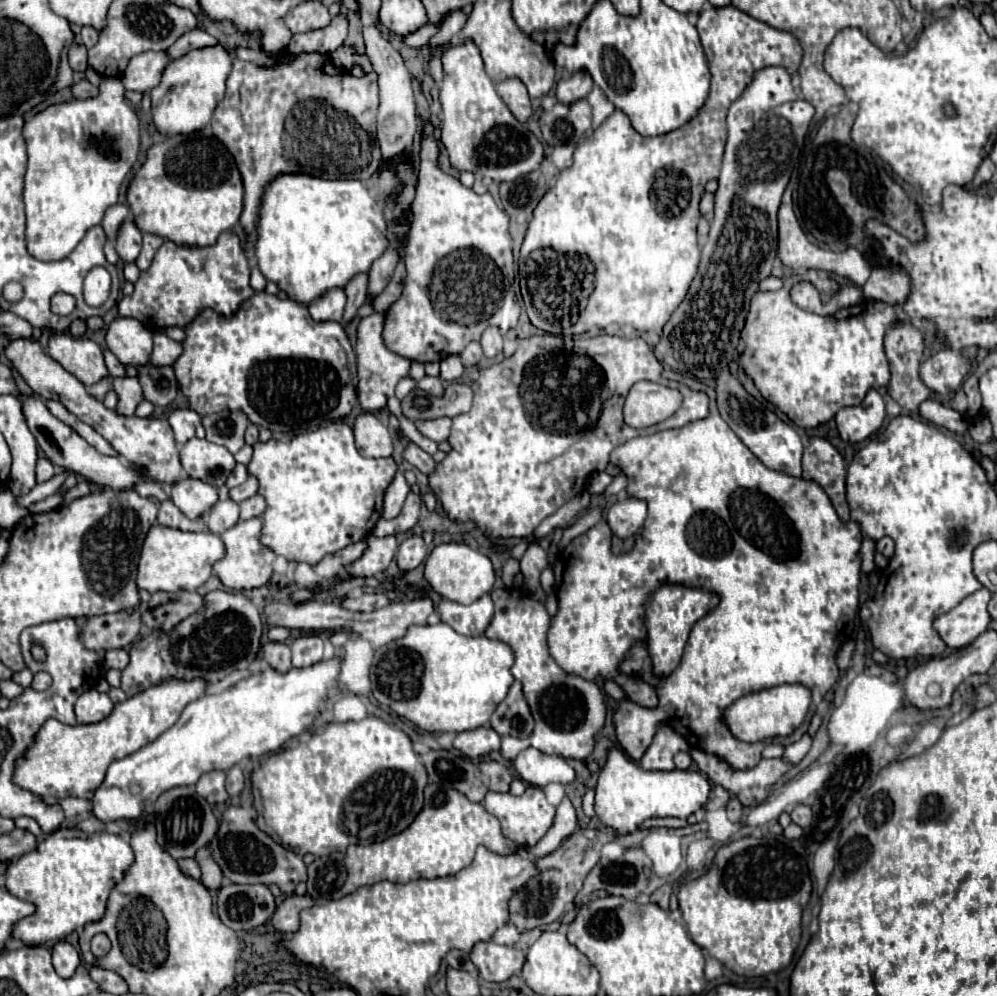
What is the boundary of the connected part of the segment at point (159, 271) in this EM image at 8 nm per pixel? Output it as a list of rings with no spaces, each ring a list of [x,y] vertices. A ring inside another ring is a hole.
[[[223,231],[217,239],[215,245],[211,247],[179,247],[173,241],[165,241],[155,259],[153,265],[141,273],[139,281],[135,283],[135,291],[129,297],[123,297],[119,301],[119,317],[133,317],[141,323],[145,323],[149,329],[153,327],[185,327],[187,323],[191,323],[199,311],[203,311],[205,307],[211,307],[213,311],[231,317],[235,315],[235,311],[239,309],[239,305],[249,299],[255,291],[249,285],[249,263],[247,257],[243,255],[239,237],[231,231]]]

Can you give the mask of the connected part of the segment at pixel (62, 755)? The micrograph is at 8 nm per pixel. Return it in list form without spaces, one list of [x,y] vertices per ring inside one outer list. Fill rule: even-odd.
[[[169,677],[137,693],[135,697],[117,703],[113,707],[113,713],[99,723],[71,727],[59,723],[57,719],[47,719],[41,731],[37,733],[29,755],[21,759],[21,763],[17,763],[13,781],[19,787],[25,787],[45,799],[63,799],[67,795],[91,799],[97,787],[103,783],[107,767],[113,761],[123,759],[139,751],[141,747],[153,743],[161,733],[173,727],[185,705],[199,699],[199,695],[203,695],[207,689],[209,683],[201,677],[195,677],[191,681]]]

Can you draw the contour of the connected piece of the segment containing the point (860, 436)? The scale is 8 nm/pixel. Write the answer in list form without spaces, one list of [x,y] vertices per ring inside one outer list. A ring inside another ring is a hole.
[[[871,389],[869,395],[857,407],[843,407],[837,415],[837,429],[843,441],[859,443],[879,431],[886,418],[884,398]]]

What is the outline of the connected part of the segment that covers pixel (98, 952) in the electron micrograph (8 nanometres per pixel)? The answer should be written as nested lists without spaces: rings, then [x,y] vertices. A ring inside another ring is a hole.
[[[95,935],[93,937],[93,941],[91,941],[91,951],[93,951],[93,955],[97,957],[97,959],[101,959],[101,957],[105,957],[107,953],[109,953],[109,947],[111,947],[111,943],[109,943],[109,939],[107,939],[107,935]]]

